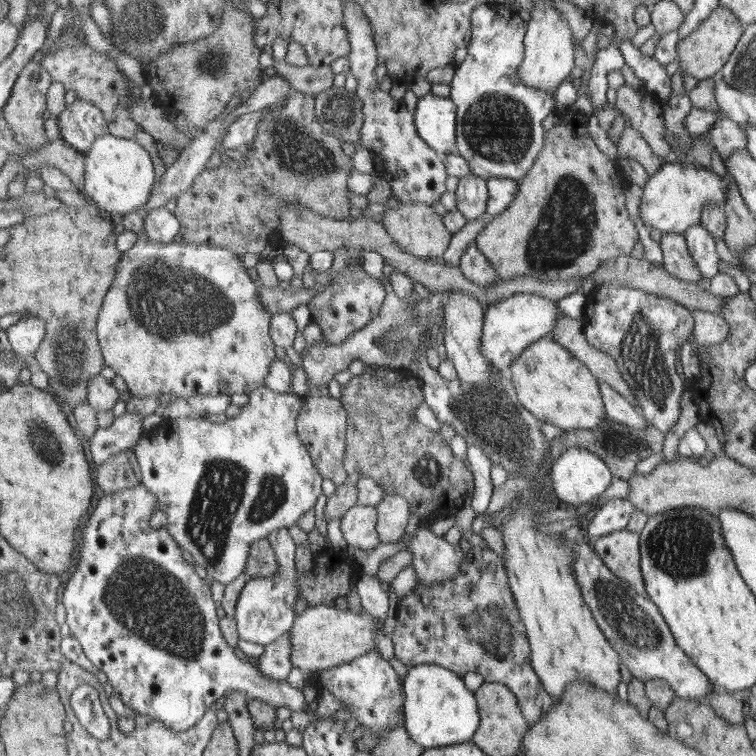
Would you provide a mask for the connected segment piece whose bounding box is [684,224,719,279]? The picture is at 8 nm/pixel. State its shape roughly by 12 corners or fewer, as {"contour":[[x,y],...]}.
{"contour":[[697,224],[688,229],[691,256],[705,279],[718,271],[711,232]]}

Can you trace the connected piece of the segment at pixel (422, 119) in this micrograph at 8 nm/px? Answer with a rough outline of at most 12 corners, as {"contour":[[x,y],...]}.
{"contour":[[418,98],[418,133],[440,155],[458,148],[458,106]]}

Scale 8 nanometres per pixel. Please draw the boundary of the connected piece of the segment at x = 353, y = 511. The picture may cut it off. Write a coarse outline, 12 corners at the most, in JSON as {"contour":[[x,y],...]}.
{"contour":[[353,506],[340,528],[347,545],[381,543],[377,507]]}

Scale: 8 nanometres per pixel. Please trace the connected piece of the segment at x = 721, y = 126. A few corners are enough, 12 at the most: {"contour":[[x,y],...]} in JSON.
{"contour":[[727,118],[705,133],[721,160],[745,149],[744,129]]}

